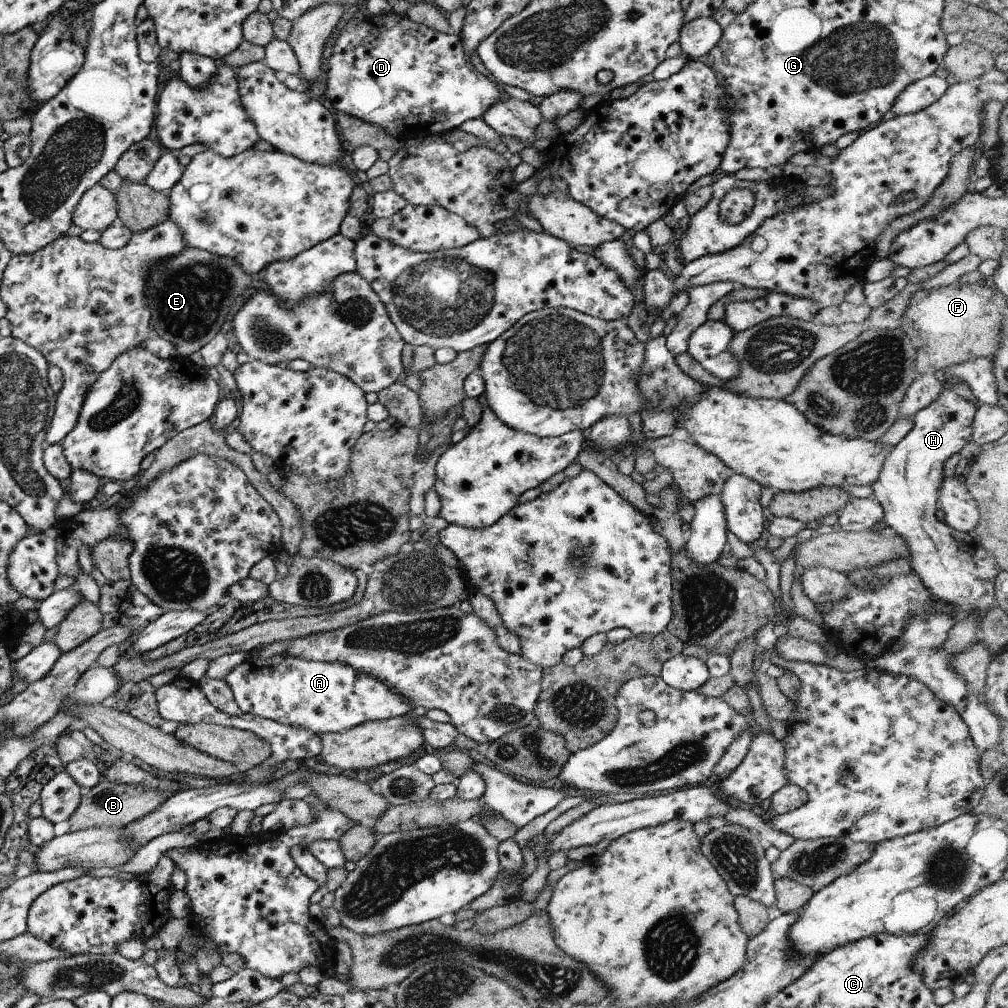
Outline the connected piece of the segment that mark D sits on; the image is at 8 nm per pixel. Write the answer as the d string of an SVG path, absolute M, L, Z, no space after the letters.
M365 10L357 18L351 16L334 39L323 95L337 114L342 112L367 124L374 124L387 136L401 141L445 134L459 129L465 120L481 119L487 108L505 100L506 93L469 64L458 36L417 24L405 14L390 11L372 15Z

